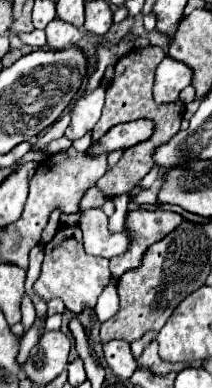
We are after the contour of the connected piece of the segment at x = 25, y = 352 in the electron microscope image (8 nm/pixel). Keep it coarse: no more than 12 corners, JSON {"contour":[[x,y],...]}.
{"contour":[[36,318],[22,337],[17,361],[26,362],[45,330],[45,319]]}

